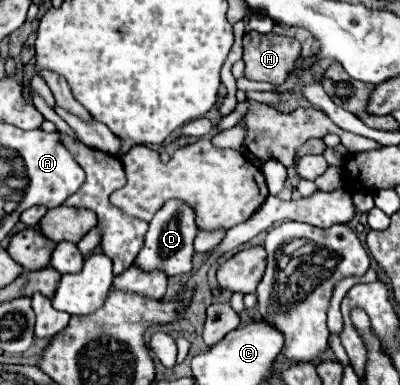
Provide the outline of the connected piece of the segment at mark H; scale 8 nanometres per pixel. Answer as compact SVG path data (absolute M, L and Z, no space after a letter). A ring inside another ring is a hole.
M244 34L244 62L248 80L284 84L300 60L302 46L296 38L284 34Z

